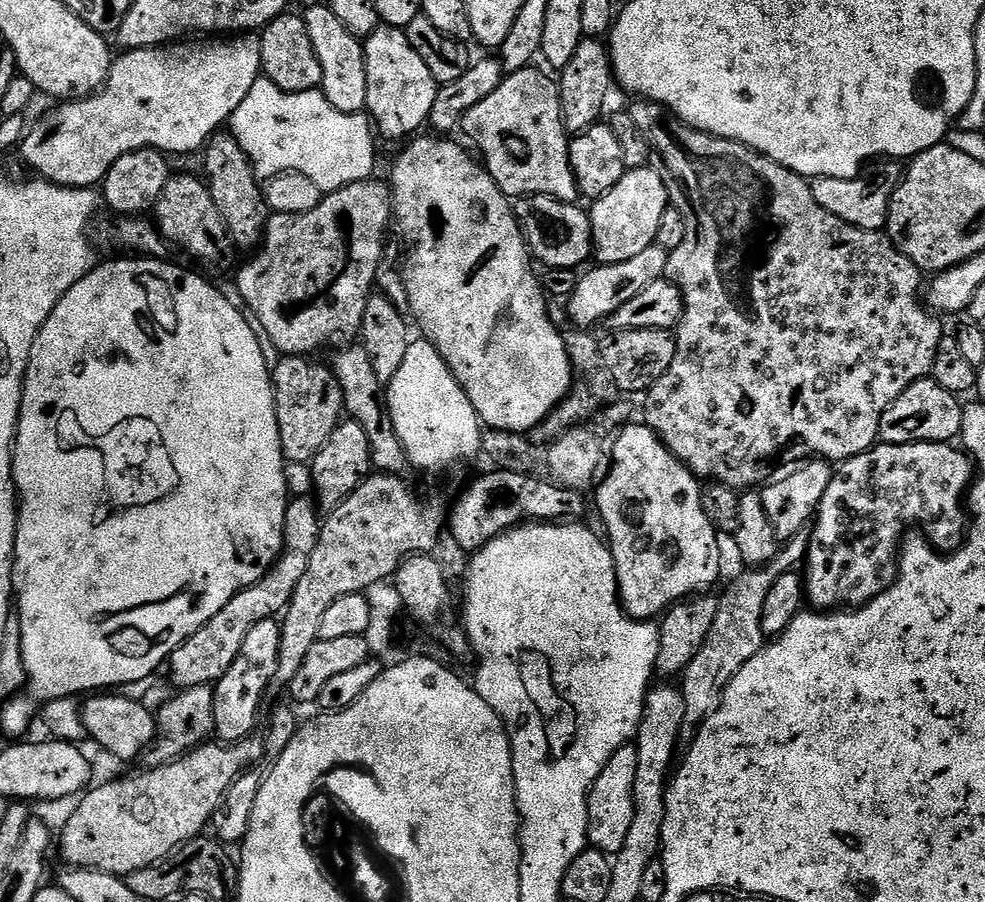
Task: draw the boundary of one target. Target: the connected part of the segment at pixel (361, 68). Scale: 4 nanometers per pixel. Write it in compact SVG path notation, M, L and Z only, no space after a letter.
M320 2L313 8L303 9L306 30L310 34L310 42L314 42L314 54L318 54L318 62L322 62L322 82L320 88L324 97L343 112L353 114L363 113L366 109L366 58L361 40L342 22L338 22L334 10L330 10L327 3Z

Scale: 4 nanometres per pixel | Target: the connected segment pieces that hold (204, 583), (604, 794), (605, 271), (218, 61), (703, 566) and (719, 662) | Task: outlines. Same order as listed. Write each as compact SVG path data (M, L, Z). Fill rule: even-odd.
M112 258L109 264L97 263L91 272L82 277L70 290L66 290L64 297L54 306L50 318L42 326L38 338L34 338L34 346L30 350L30 362L24 375L24 393L20 403L20 421L16 427L16 439L12 449L12 477L16 483L16 495L18 497L18 511L16 513L16 549L12 559L12 586L14 589L14 608L18 613L20 622L20 649L24 659L24 675L26 677L27 691L32 691L32 696L39 702L47 702L54 699L66 699L79 697L79 692L84 694L96 694L101 690L116 690L121 684L138 682L138 678L144 678L157 671L160 664L163 665L174 649L182 646L218 610L234 598L244 588L249 588L258 583L263 576L272 571L279 561L280 554L284 550L284 519L288 509L289 494L286 486L286 463L282 442L278 434L278 414L276 413L276 391L272 388L272 374L266 358L262 358L262 346L258 346L258 332L250 323L249 317L239 307L235 308L218 289L203 280L205 277L199 271L187 272L176 264L164 264L160 258Z
M629 742L602 766L602 774L598 774L588 789L588 842L595 851L615 854L622 850L634 822L634 773L637 770L638 750L635 743Z
M651 247L642 250L642 254L634 254L634 258L626 258L626 262L617 264L600 264L596 268L589 267L585 276L576 281L576 289L567 297L568 316L573 325L578 328L591 329L591 324L607 321L609 316L618 310L618 306L630 302L634 294L646 290L650 282L661 279L668 265L668 253L663 248ZM592 268L592 269L591 269Z
M232 34L227 38L196 38L193 44L184 44L188 42L169 42L159 48L133 48L124 50L113 59L112 68L108 71L108 77L104 87L85 95L83 98L77 98L61 103L56 106L53 112L48 112L36 125L27 129L26 135L18 145L18 153L24 159L24 164L29 168L29 173L35 174L39 179L49 180L52 184L57 184L63 188L90 188L95 189L103 181L107 172L118 162L120 156L125 156L131 152L137 152L143 148L155 148L157 152L171 154L173 157L184 156L187 152L199 153L207 145L208 141L221 131L231 121L234 110L242 106L242 98L250 94L250 86L261 79L262 54L260 53L260 38L256 34Z
M633 422L622 429L610 449L610 464L611 460L608 477L606 472L595 489L596 508L608 527L606 540L612 550L624 611L633 620L652 622L663 617L672 605L711 589L708 587L720 576L721 537L710 518L706 518L706 510L702 510L701 481L647 424Z
M807 531L794 534L781 547L780 553L768 564L760 568L744 570L744 573L719 597L718 618L714 618L714 626L710 626L710 634L706 634L706 642L702 650L690 662L690 666L682 674L682 691L686 702L686 725L699 726L705 718L714 714L724 697L726 686L754 654L758 654L766 643L762 630L762 602L766 602L766 594L770 594L770 586L784 572L793 571L805 563L808 555Z

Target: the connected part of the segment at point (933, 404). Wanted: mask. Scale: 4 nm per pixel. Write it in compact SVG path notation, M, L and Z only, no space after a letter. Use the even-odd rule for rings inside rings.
M925 378L911 384L882 414L880 440L886 444L946 444L959 437L963 413L961 401L953 392Z

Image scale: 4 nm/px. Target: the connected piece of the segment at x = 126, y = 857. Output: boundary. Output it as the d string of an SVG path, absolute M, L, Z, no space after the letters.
M205 742L179 760L148 768L137 776L128 776L113 784L97 783L91 790L85 791L79 797L80 805L69 814L60 836L58 832L58 844L61 844L60 852L65 860L63 863L74 868L93 868L111 876L127 878L134 870L142 870L154 862L164 860L181 844L197 839L203 833L200 831L211 825L212 816L218 810L228 787L242 775L241 749L212 743Z

